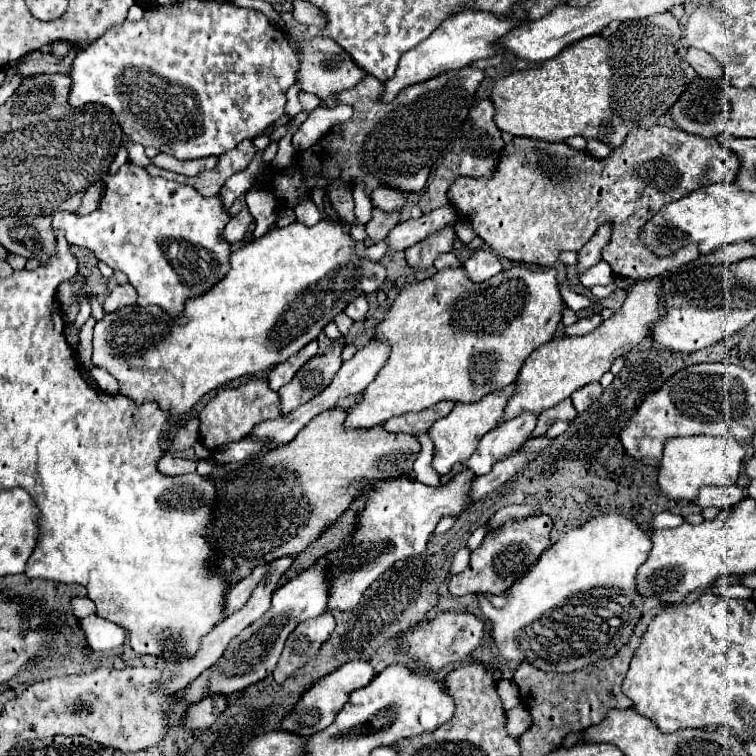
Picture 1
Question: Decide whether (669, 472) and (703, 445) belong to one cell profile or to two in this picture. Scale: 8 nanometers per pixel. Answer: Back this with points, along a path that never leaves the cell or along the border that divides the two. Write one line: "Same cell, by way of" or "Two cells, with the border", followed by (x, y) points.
Same cell, by way of (689, 462)

